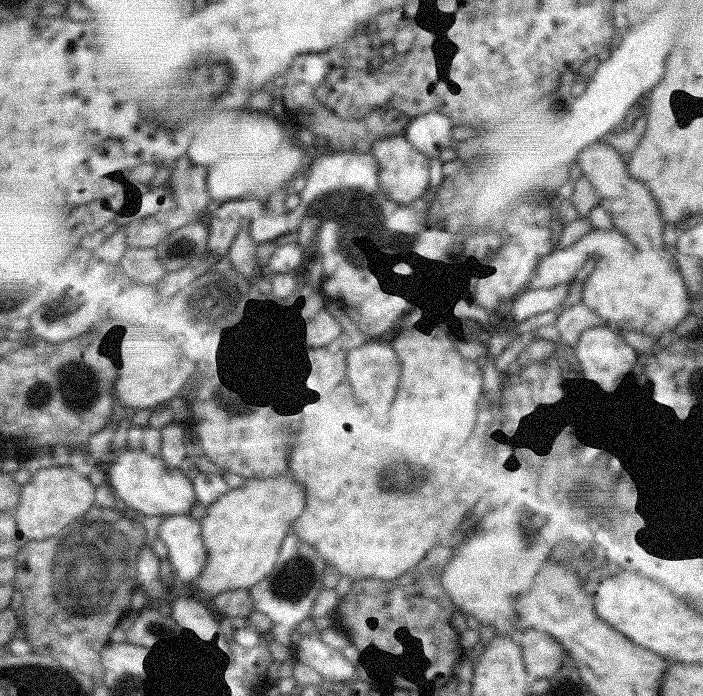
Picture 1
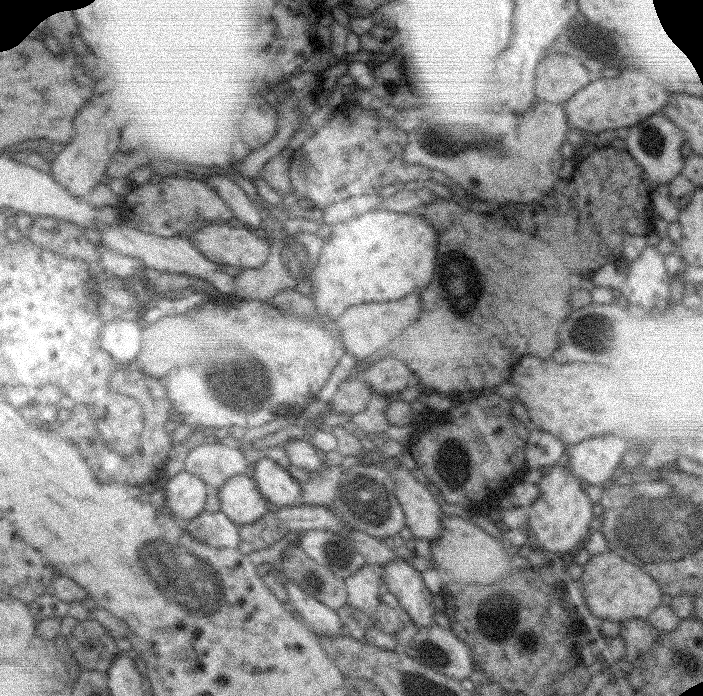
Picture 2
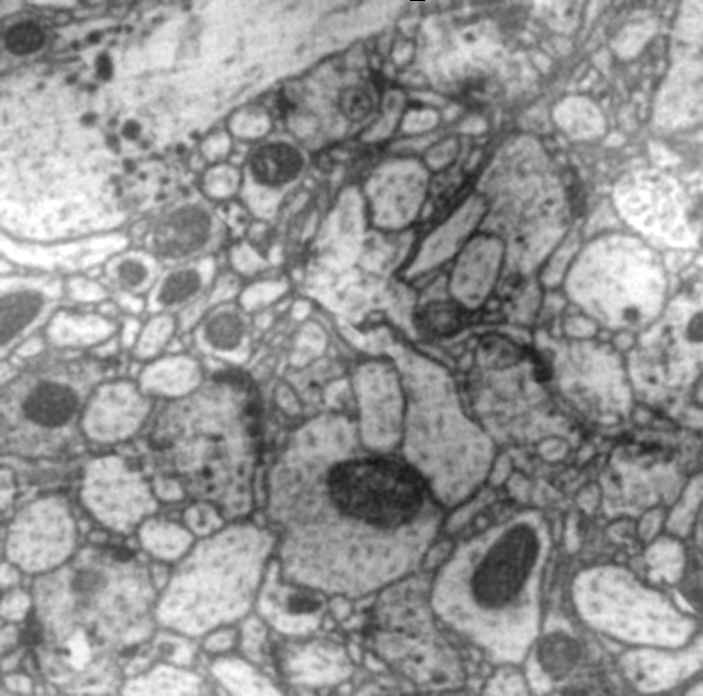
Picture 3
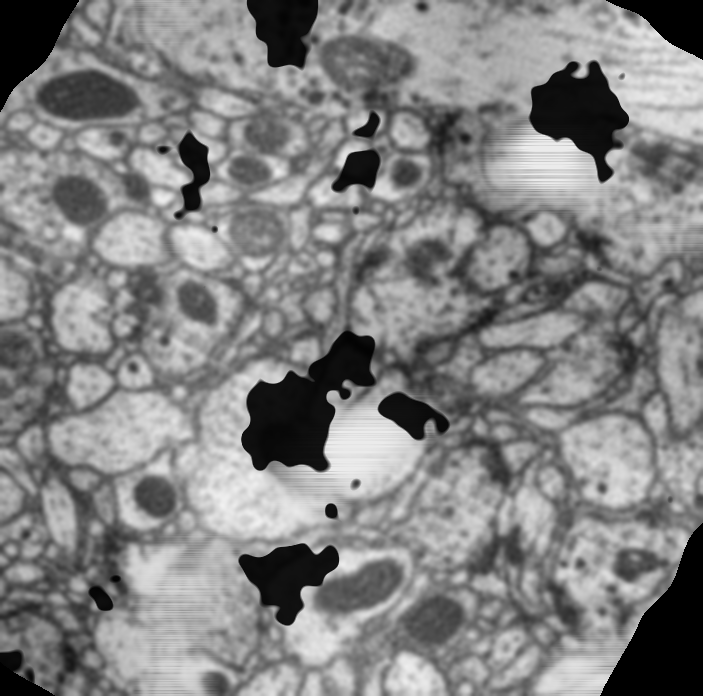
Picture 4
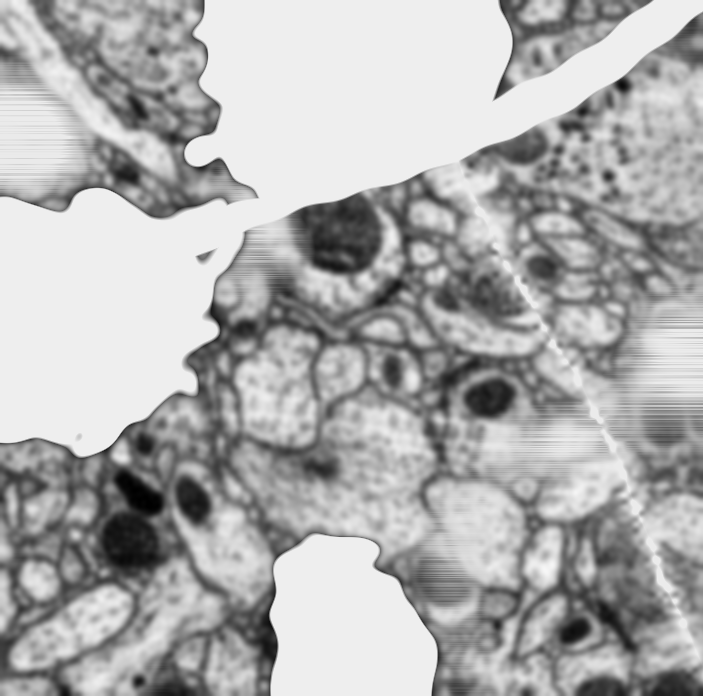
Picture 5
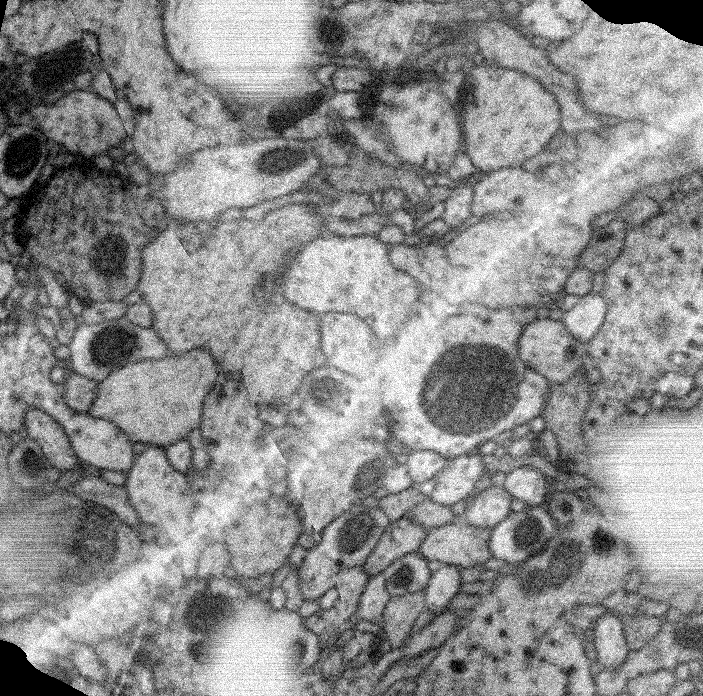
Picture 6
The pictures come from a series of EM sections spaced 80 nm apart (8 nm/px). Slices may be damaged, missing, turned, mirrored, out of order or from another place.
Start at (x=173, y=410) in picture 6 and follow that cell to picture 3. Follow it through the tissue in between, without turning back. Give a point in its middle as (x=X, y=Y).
(x=216, y=585)

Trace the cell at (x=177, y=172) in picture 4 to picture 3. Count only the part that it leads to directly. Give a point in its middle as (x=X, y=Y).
(x=67, y=329)

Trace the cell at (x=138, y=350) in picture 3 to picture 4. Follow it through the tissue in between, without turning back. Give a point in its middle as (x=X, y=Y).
(x=211, y=193)

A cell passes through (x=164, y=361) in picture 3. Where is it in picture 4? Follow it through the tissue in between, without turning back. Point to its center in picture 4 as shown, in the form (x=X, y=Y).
(x=199, y=248)

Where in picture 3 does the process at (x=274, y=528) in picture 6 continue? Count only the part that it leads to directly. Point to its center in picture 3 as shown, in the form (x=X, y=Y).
(x=116, y=412)

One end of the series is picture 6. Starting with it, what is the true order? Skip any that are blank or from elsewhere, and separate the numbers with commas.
6, 5, 1, 2, 4, 3

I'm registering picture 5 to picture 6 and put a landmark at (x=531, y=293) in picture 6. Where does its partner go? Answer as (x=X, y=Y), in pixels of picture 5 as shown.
(x=216, y=172)

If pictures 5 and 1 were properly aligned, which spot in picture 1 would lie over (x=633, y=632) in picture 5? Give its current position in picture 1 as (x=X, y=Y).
(x=101, y=630)

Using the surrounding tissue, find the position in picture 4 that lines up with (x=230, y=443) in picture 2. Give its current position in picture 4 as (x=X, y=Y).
(x=401, y=202)

